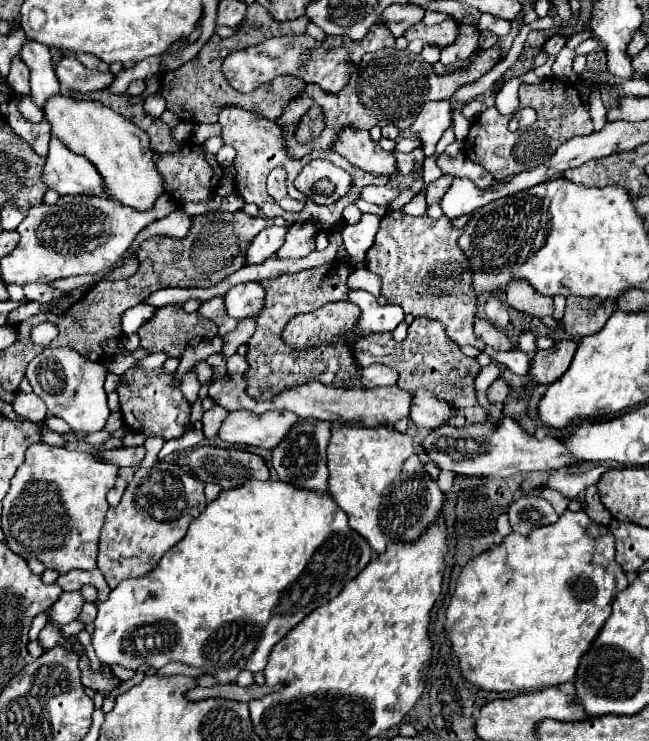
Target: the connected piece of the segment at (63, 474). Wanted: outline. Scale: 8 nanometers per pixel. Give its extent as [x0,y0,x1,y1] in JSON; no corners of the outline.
[3,442,119,574]

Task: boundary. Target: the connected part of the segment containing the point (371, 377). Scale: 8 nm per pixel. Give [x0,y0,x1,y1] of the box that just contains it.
[361,364,397,388]

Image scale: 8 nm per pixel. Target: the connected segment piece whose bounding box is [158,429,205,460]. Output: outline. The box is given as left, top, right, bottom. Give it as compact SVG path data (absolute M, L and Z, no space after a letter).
M188 429L182 436L164 443L158 454L158 460L178 451L197 446L205 438L202 430Z

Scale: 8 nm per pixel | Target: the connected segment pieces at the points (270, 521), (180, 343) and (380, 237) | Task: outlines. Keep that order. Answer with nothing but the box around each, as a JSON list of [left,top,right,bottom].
[[91,480,373,684],[137,304,217,358],[367,208,483,350]]

